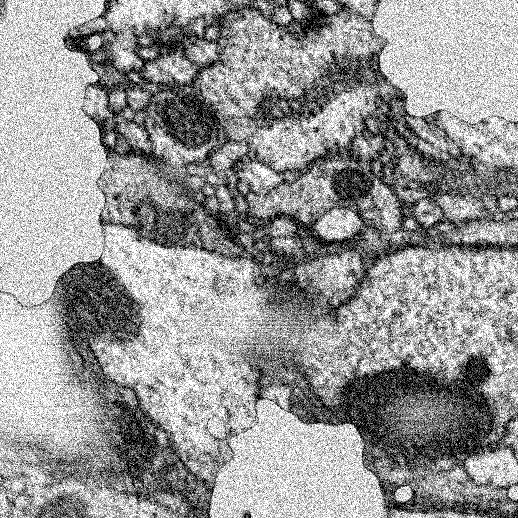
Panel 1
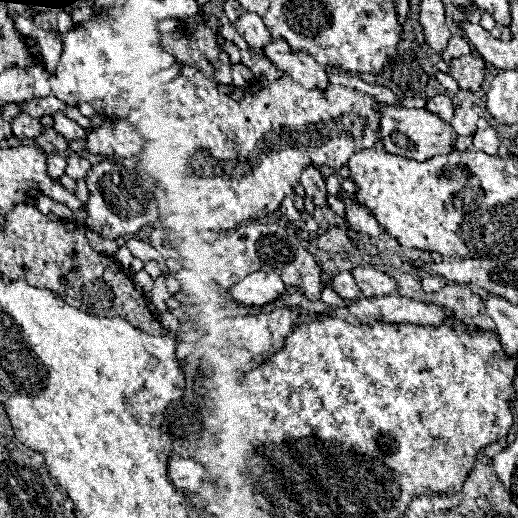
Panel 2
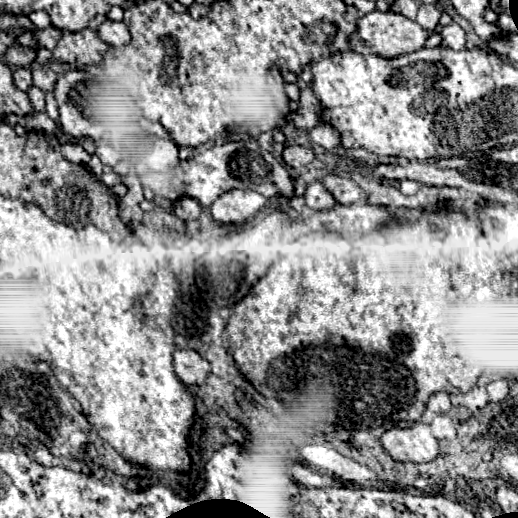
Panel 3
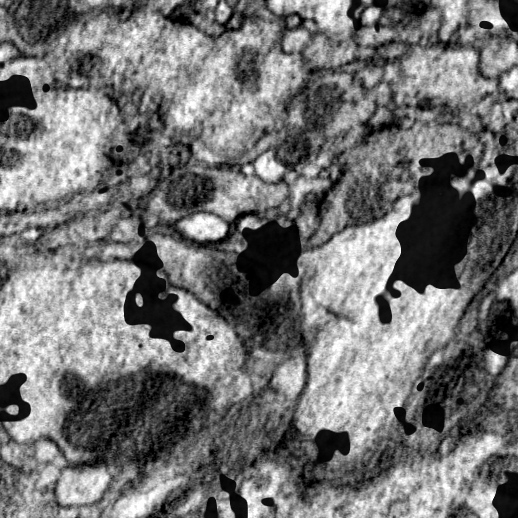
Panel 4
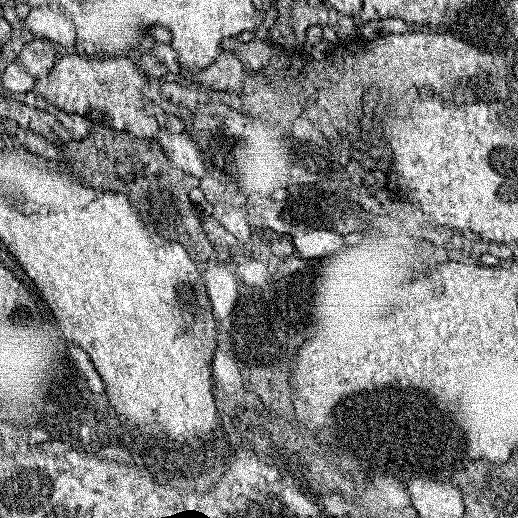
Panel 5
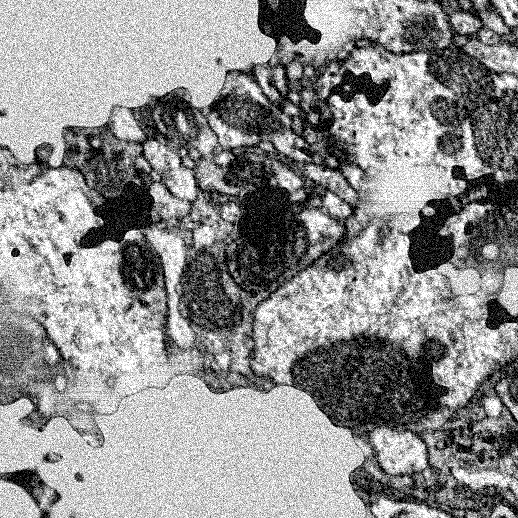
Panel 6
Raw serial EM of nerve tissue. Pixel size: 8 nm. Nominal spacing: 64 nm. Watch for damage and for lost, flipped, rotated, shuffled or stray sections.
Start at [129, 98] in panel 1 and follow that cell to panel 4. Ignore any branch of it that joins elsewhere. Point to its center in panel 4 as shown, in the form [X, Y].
[370, 75]

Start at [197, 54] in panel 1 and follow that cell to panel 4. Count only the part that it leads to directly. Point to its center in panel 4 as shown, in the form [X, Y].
[292, 41]

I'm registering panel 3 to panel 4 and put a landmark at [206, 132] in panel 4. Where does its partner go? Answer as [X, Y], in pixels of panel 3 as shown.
[218, 111]

